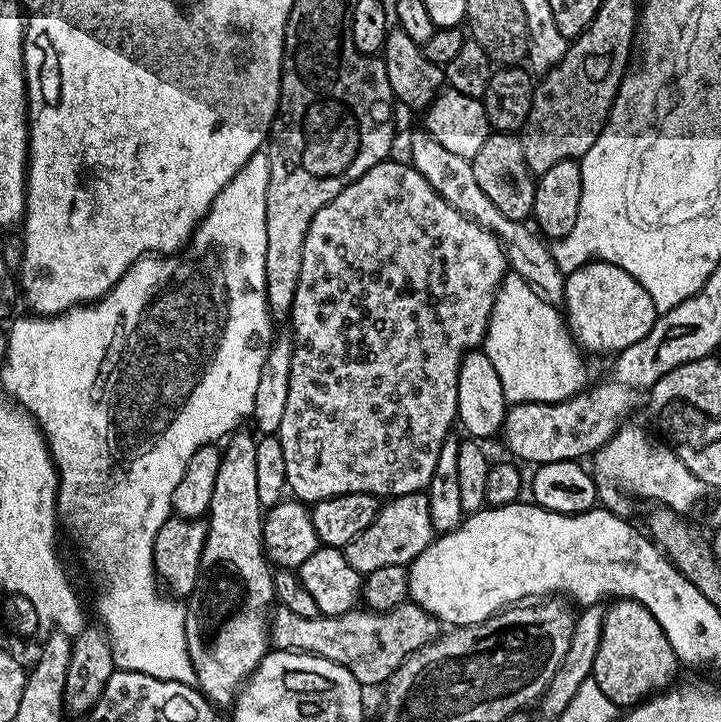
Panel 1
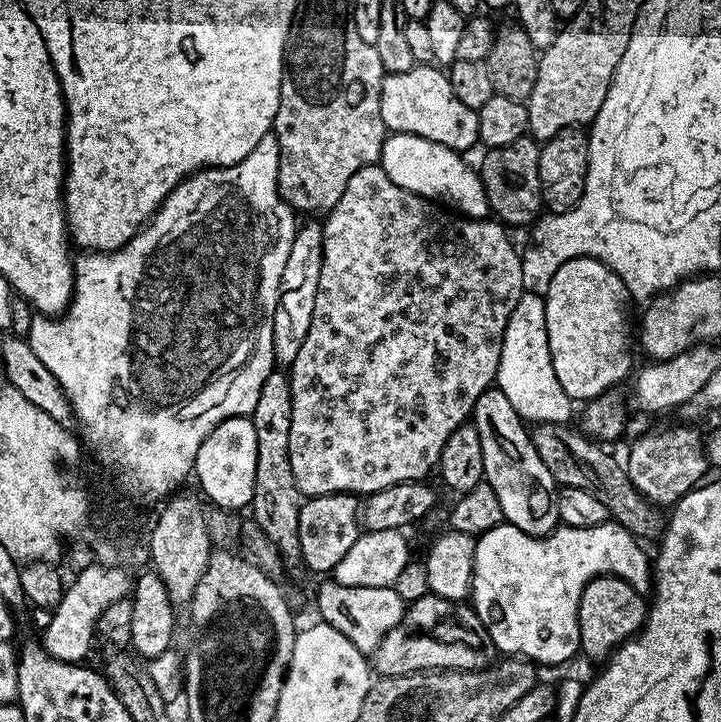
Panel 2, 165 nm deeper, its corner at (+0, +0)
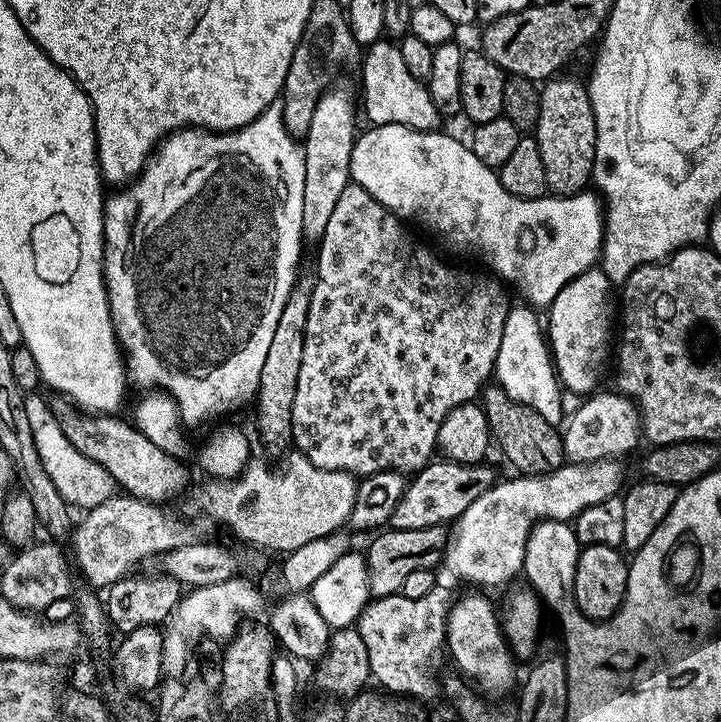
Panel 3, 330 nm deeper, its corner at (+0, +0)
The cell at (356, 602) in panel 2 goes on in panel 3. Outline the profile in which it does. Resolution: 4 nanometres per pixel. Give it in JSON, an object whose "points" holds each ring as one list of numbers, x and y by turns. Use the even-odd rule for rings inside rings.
{"points":[[443,586,434,587,430,590,430,594,422,594,422,598,414,598,413,600,399,594,369,599,354,627,360,636,362,656,368,662,371,679,377,680,381,684,377,685,385,693,397,694,417,702,432,700,436,695,441,695,441,681,439,679,436,681,436,676,432,673,432,668,428,663,445,647,448,612,452,609,453,603,454,596,451,596]]}

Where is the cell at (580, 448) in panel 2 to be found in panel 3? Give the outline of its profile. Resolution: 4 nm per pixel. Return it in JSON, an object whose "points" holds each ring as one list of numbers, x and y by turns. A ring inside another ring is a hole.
{"points":[[492,382,483,389,482,407,488,425,492,431,492,439,504,451,504,456,516,467,520,474,543,474,553,472,565,463,564,442,557,425,546,422,538,410,526,406,522,402,512,400,499,384]]}

